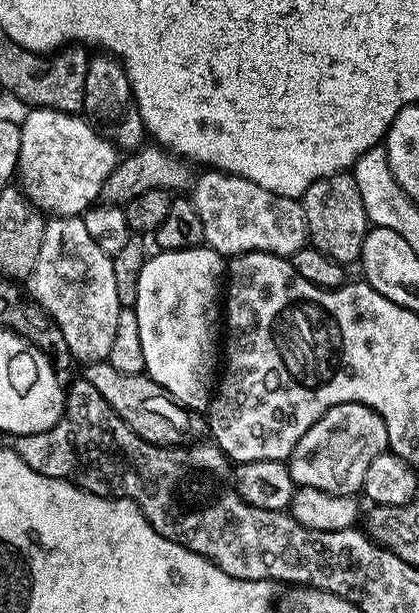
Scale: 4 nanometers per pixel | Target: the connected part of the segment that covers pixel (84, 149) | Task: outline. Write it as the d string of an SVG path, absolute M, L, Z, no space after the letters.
M40 107L26 113L20 122L17 175L21 187L43 213L55 217L83 215L95 205L102 184L116 171L116 147L81 115Z

